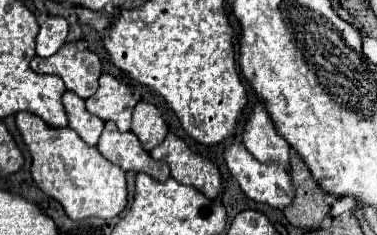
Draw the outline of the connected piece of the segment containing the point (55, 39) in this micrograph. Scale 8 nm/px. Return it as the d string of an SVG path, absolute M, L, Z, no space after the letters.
M48 16L44 24L40 24L40 32L36 36L36 54L48 58L56 54L68 36L68 22L62 16Z

